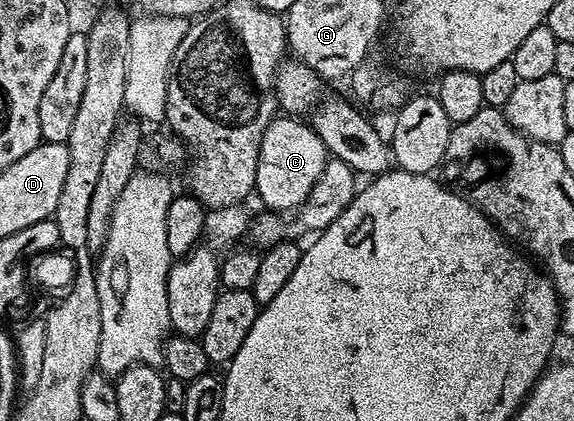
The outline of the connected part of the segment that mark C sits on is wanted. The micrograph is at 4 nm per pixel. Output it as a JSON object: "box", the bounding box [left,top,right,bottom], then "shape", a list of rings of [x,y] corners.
{"box":[255,115,327,211],"shape":[[[278,115],[272,123],[265,128],[265,134],[259,147],[259,167],[255,171],[255,183],[257,184],[256,196],[261,196],[261,201],[269,211],[296,211],[305,204],[305,200],[311,195],[319,175],[323,175],[323,167],[327,160],[327,150],[323,139],[313,130],[312,124],[303,122],[293,115]]]}

